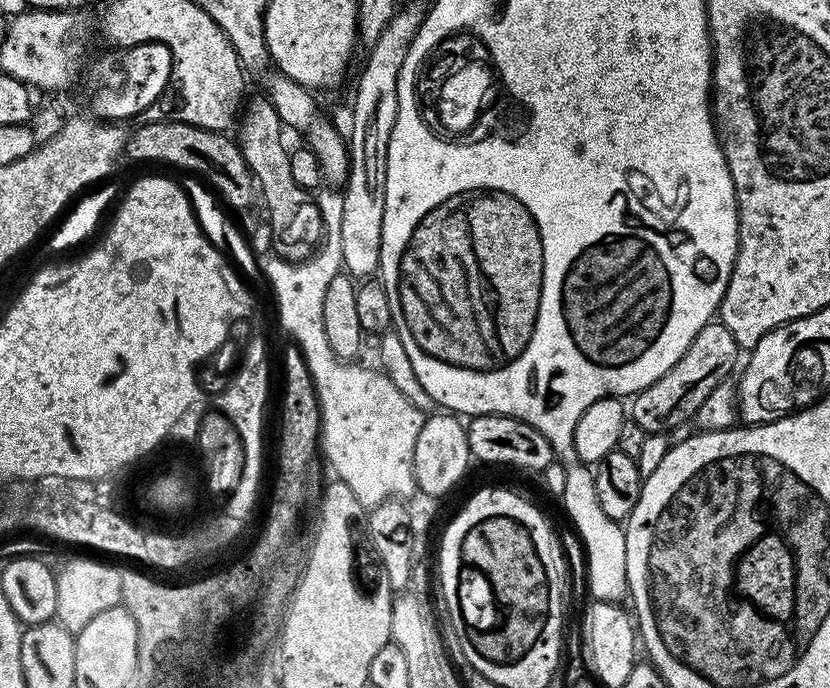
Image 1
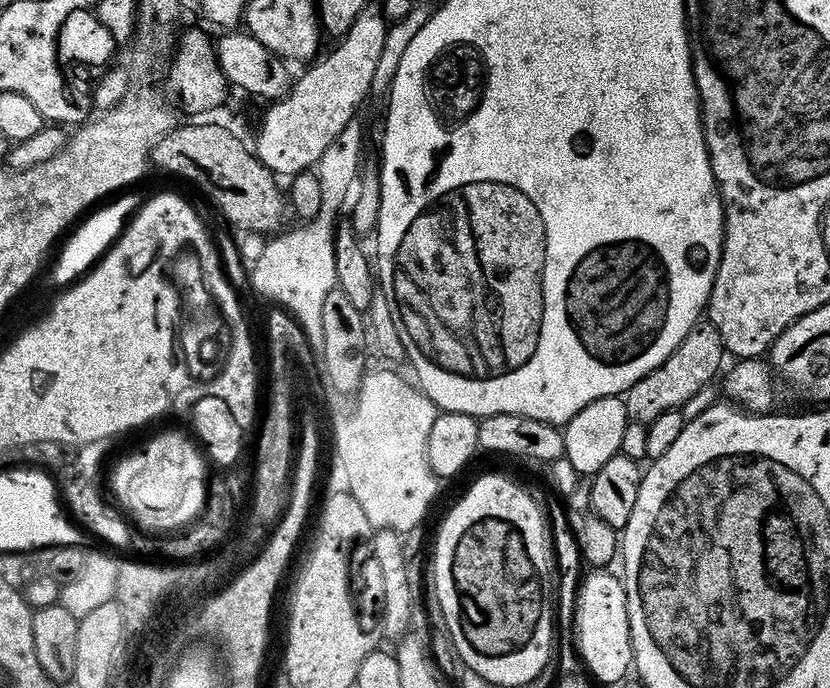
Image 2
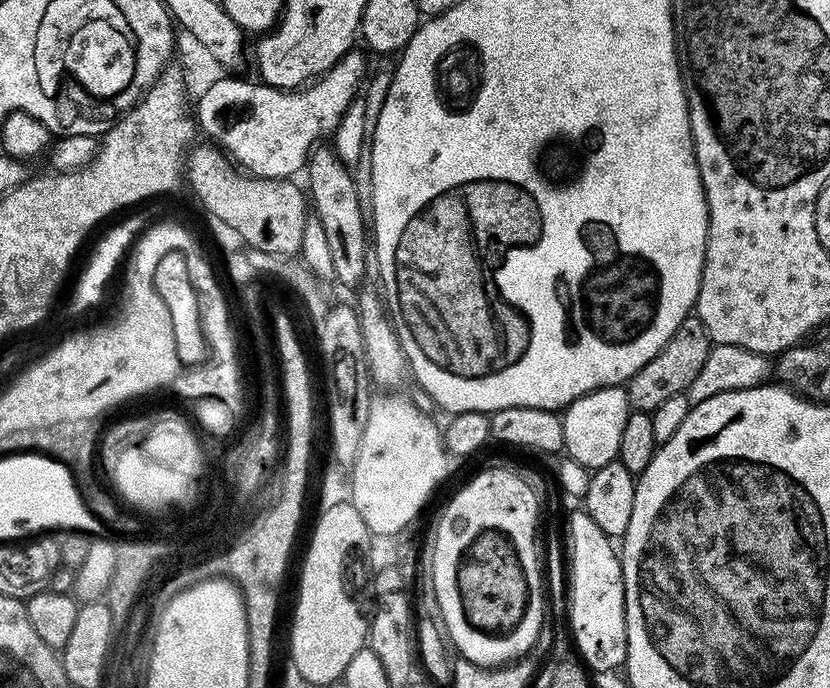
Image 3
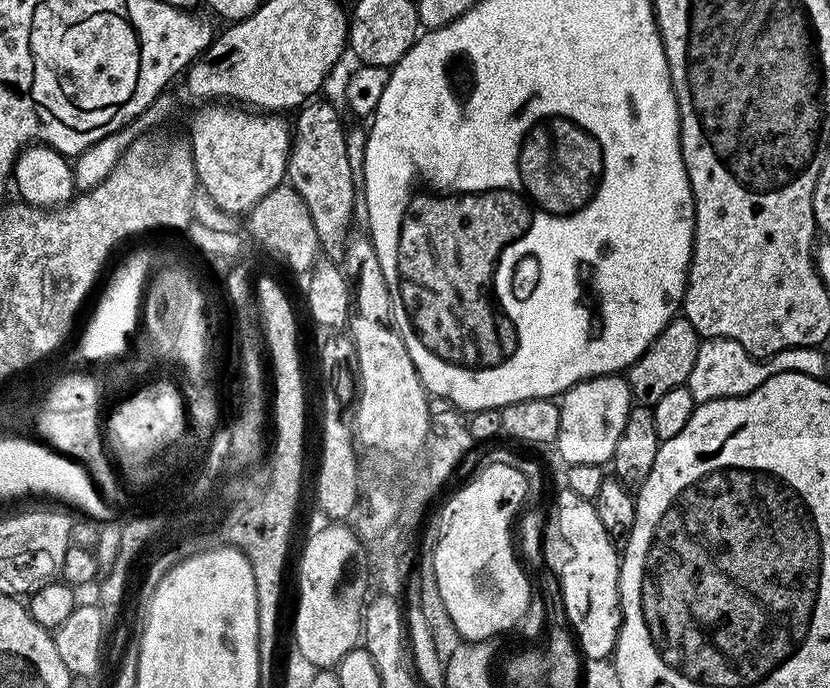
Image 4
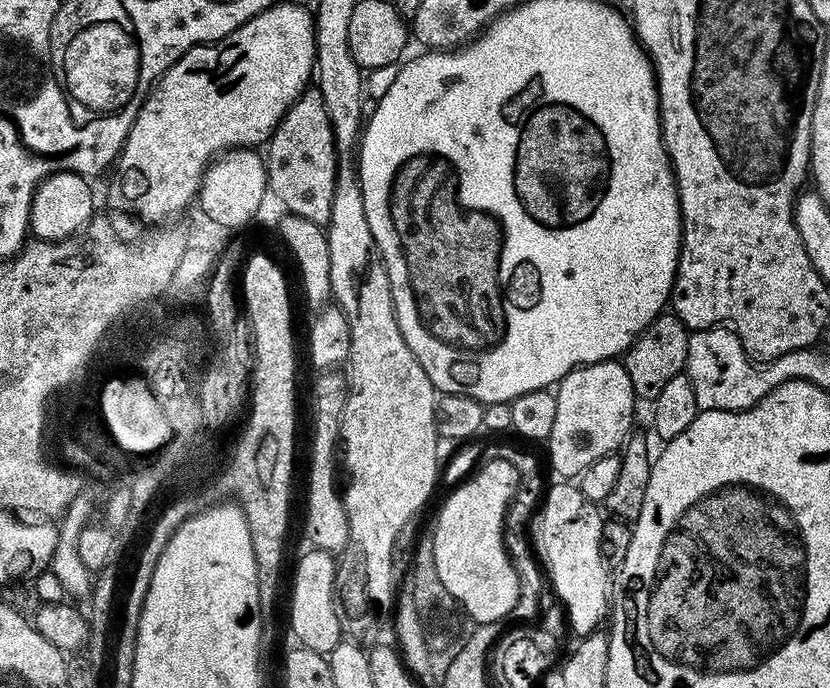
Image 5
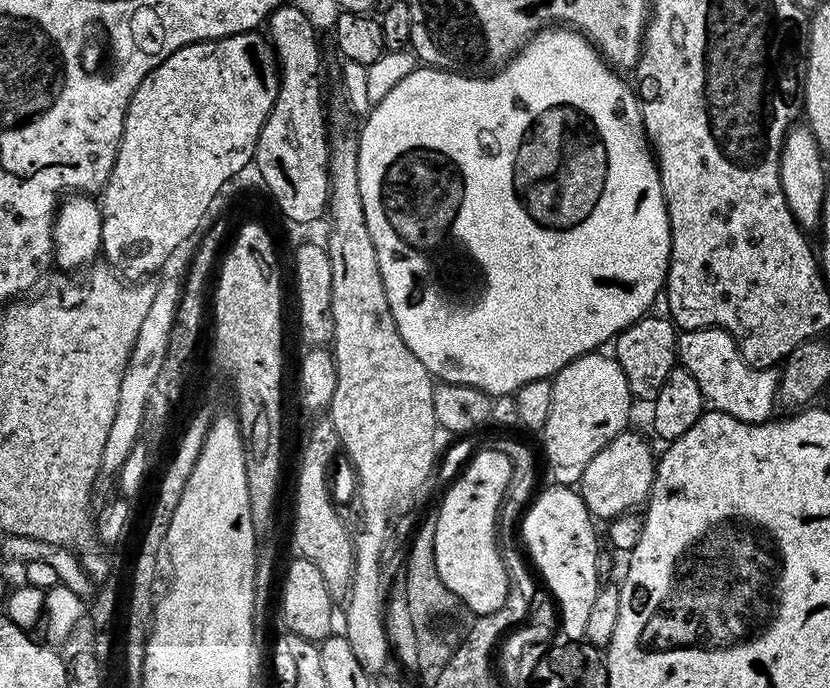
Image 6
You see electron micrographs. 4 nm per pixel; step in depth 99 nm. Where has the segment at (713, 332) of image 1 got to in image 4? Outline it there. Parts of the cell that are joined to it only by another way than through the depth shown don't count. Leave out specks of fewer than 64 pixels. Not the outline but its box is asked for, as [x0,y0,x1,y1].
[626,314,702,406]

